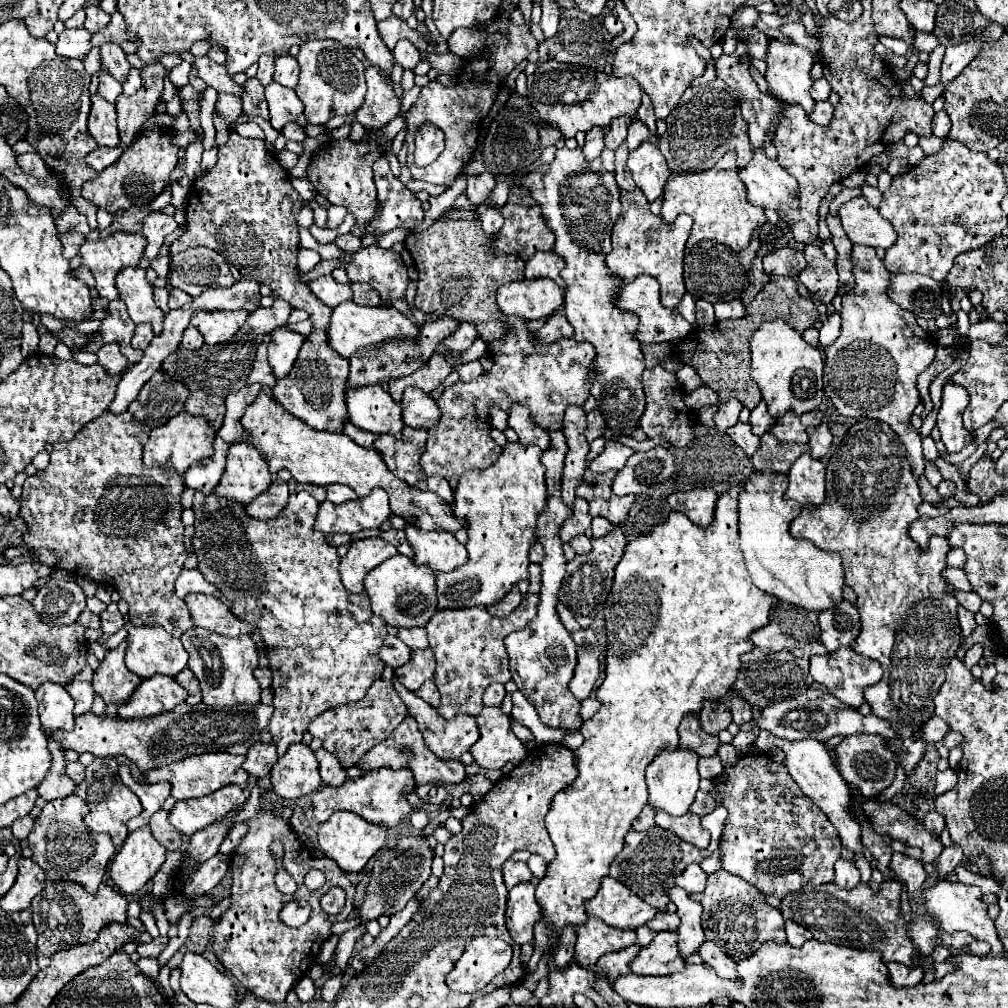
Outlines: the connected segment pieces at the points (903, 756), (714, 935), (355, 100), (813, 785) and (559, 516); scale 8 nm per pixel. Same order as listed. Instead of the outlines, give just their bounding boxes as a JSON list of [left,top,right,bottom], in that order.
[[791,420,961,776],[689,870,785,960],[295,40,365,124],[755,730,863,852],[505,430,583,730]]

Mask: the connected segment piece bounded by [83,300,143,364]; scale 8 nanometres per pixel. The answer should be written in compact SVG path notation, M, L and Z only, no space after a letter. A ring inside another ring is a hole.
M121 300L109 302L109 316L101 322L99 336L95 336L83 350L97 352L101 348L101 336L103 336L103 344L119 342L121 354L129 360L129 364L135 364L143 358L143 352L131 346L133 332L135 332L135 322L127 316L127 308L123 308L123 302Z

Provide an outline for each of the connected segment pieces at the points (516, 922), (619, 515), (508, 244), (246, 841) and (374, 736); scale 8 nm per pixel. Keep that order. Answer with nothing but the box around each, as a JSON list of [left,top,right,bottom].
[[507,882,541,944],[577,470,635,526],[495,188,553,260],[213,810,355,1004],[309,680,407,768]]

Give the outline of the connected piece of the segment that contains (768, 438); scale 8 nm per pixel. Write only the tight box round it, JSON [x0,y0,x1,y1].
[753,434,807,474]

